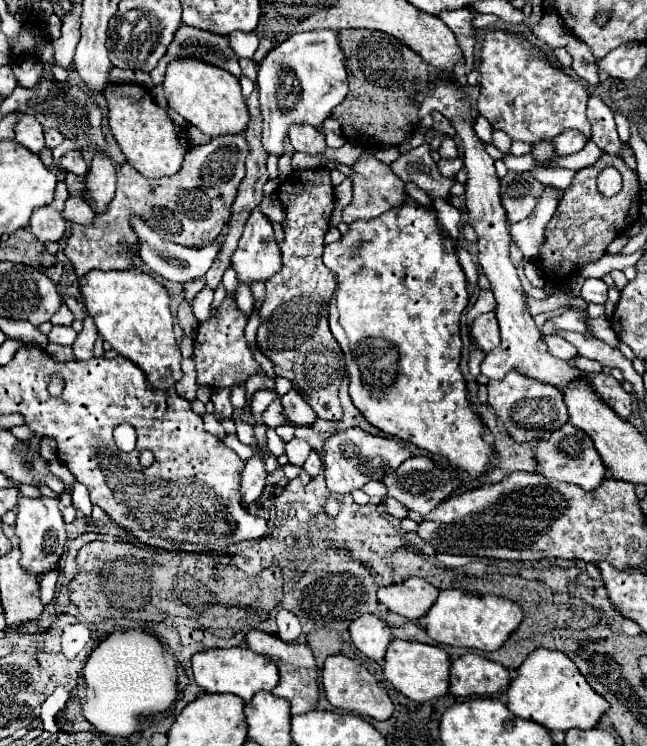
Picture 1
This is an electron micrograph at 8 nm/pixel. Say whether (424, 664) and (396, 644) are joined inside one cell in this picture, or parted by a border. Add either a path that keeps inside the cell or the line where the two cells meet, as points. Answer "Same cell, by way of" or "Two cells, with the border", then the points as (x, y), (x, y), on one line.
Same cell, by way of (410, 655)

